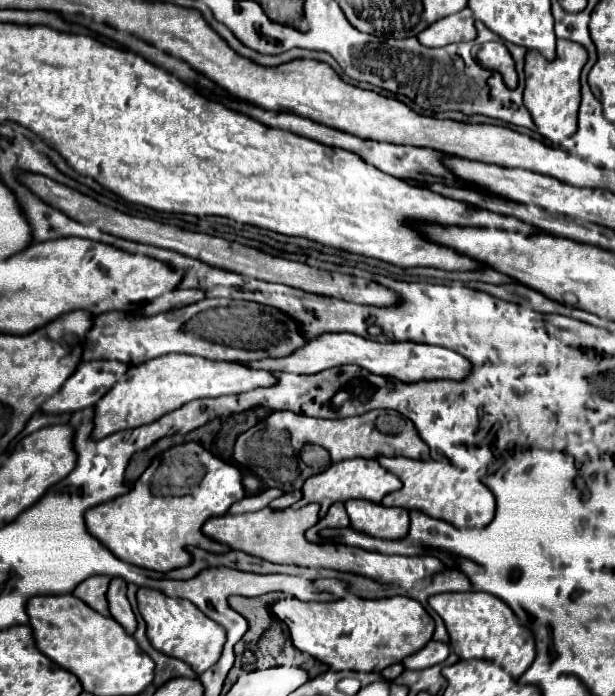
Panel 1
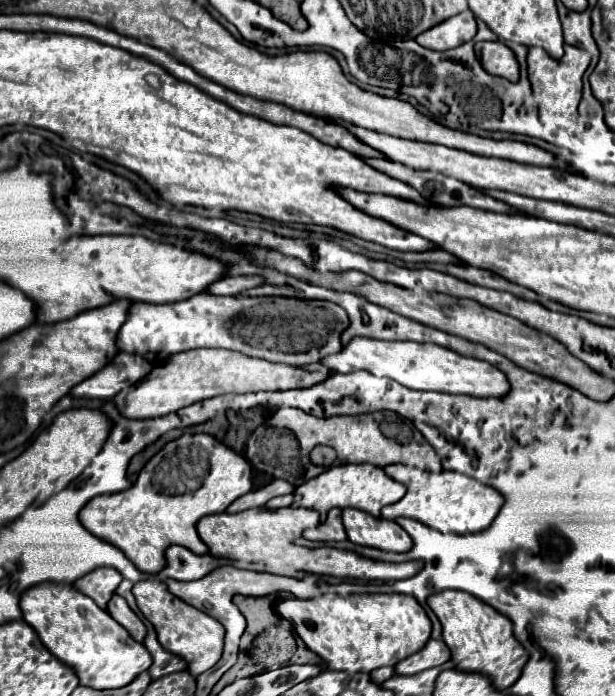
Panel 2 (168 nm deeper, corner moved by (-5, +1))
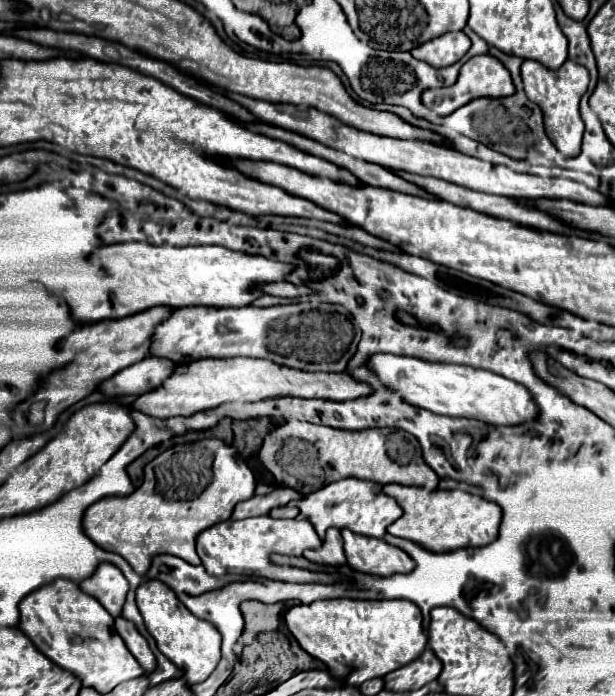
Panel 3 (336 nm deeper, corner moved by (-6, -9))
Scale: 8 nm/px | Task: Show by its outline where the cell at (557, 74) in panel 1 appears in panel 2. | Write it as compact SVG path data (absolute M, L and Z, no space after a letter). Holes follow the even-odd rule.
M565 44L565 56L561 60L553 60L543 48L529 48L527 64L529 64L529 82L533 86L533 96L539 108L539 120L545 128L543 138L551 144L563 144L567 138L575 134L577 128L577 106L581 102L583 92L583 74L591 62L591 54Z

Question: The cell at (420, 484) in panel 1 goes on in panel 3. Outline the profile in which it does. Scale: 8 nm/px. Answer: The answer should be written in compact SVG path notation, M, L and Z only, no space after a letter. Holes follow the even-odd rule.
M386 484L384 492L394 496L396 502L402 506L404 514L388 526L392 536L406 538L424 546L430 552L452 552L458 548L480 548L488 546L498 538L498 528L502 520L502 508L494 502L488 502L480 496L460 492L460 490L426 490L414 486L398 486Z

